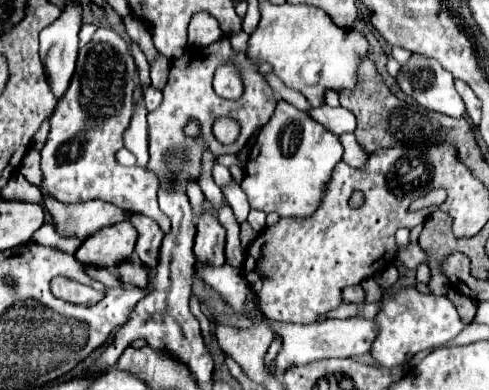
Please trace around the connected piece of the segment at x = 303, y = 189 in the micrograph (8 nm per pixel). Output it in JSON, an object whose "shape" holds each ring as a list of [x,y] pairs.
{"shape":[[[279,100],[273,116],[257,134],[257,144],[249,150],[241,188],[255,210],[305,218],[321,206],[325,186],[331,180],[335,164],[341,162],[341,156],[343,146],[333,132],[315,122],[307,112]]]}

